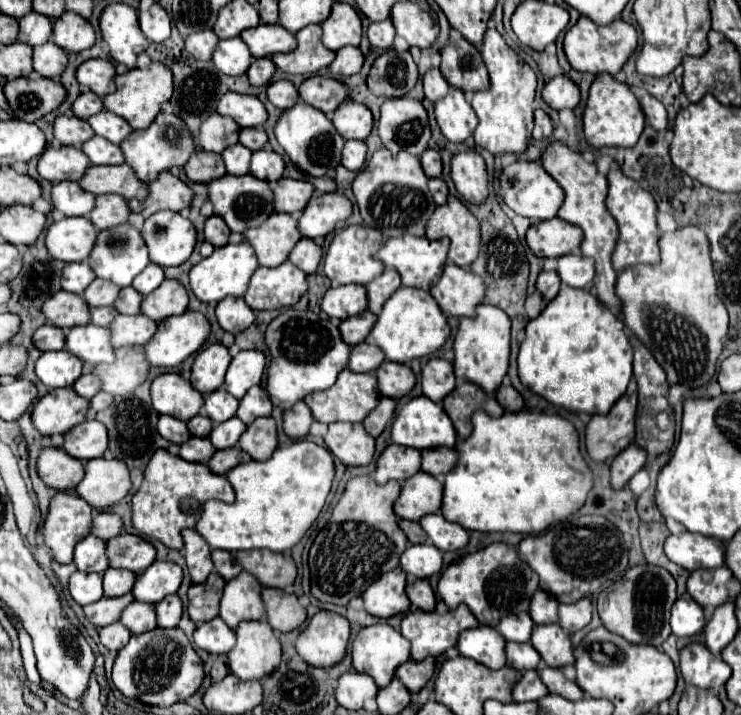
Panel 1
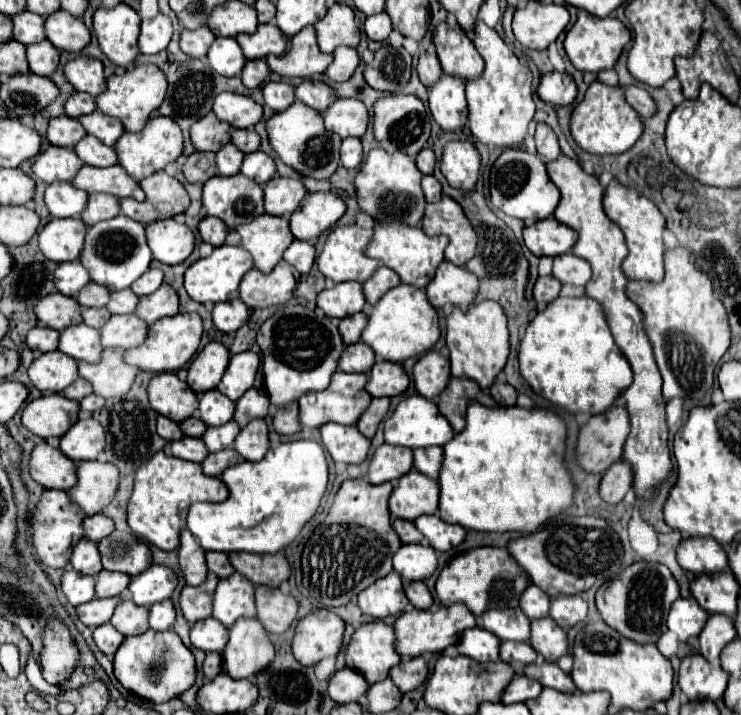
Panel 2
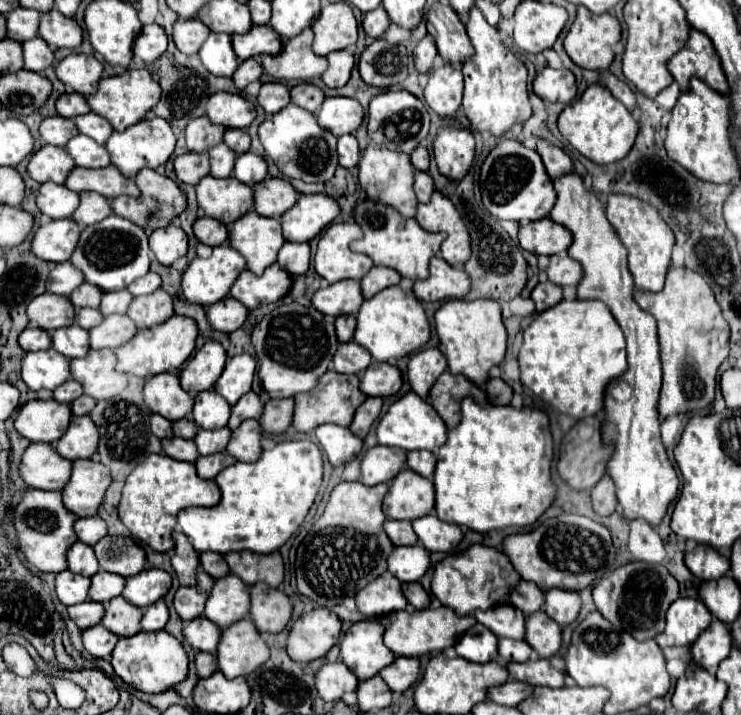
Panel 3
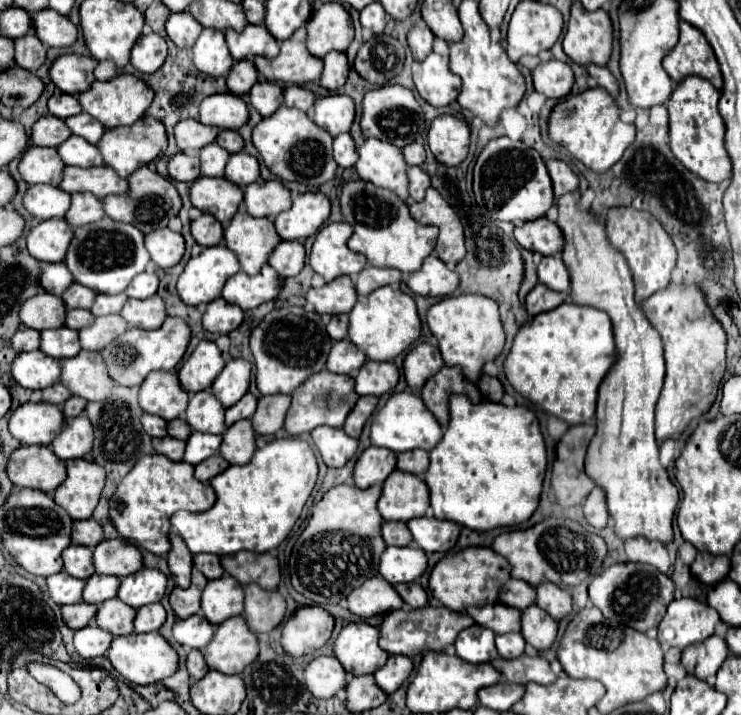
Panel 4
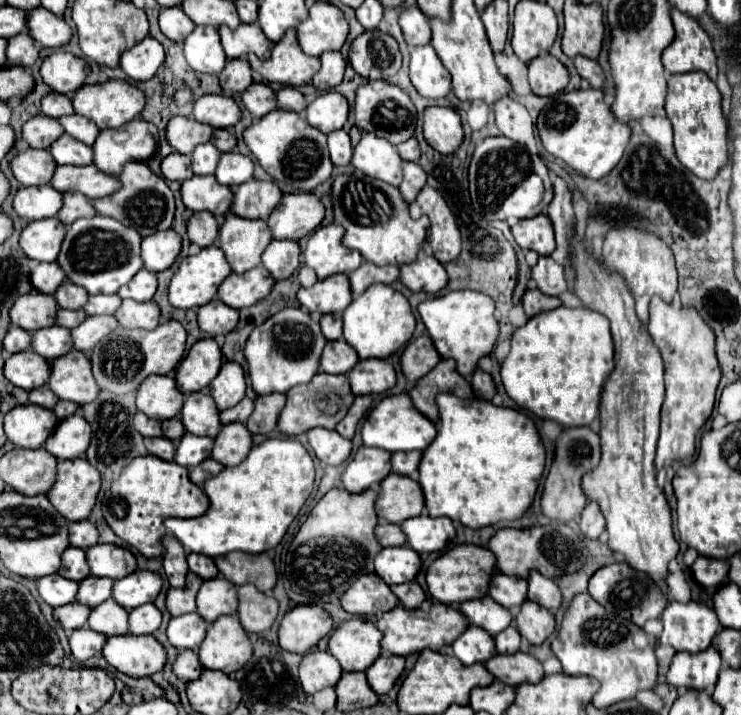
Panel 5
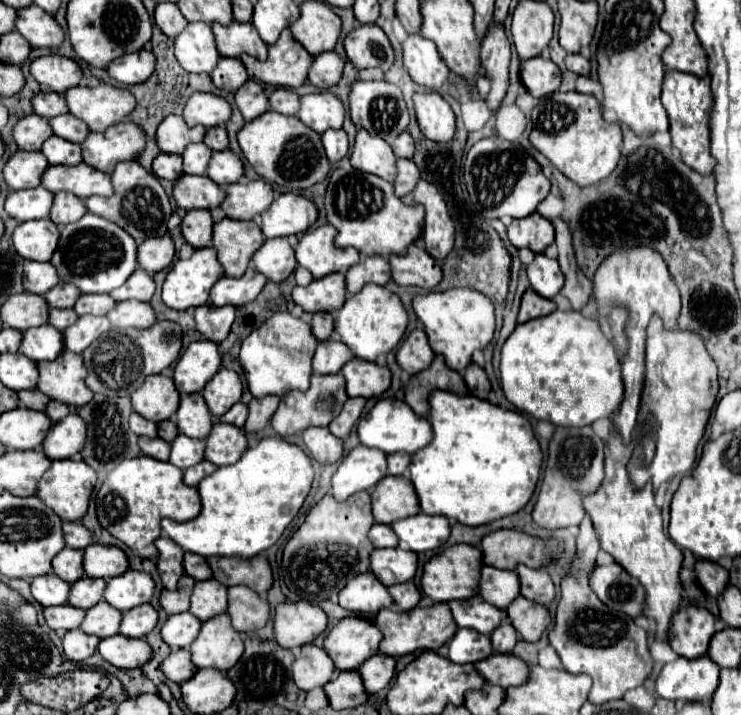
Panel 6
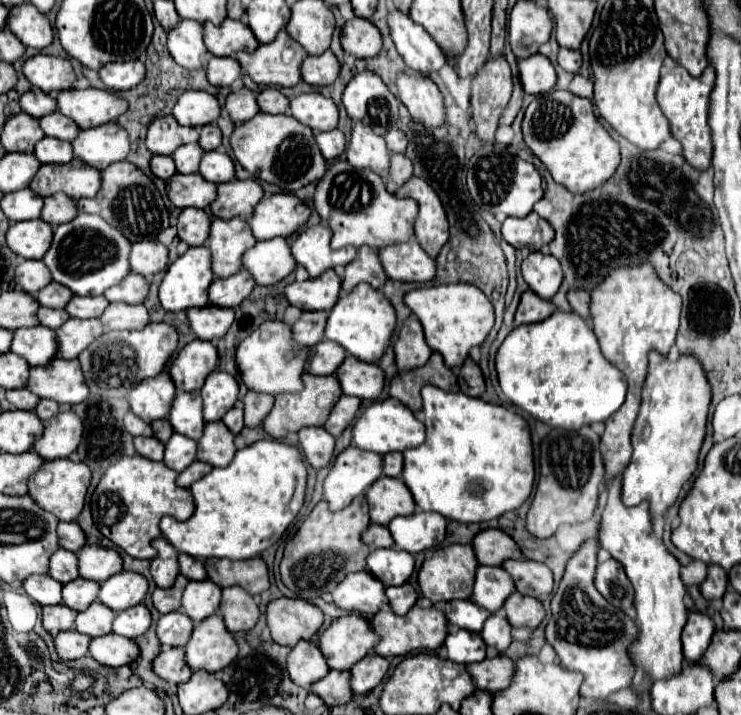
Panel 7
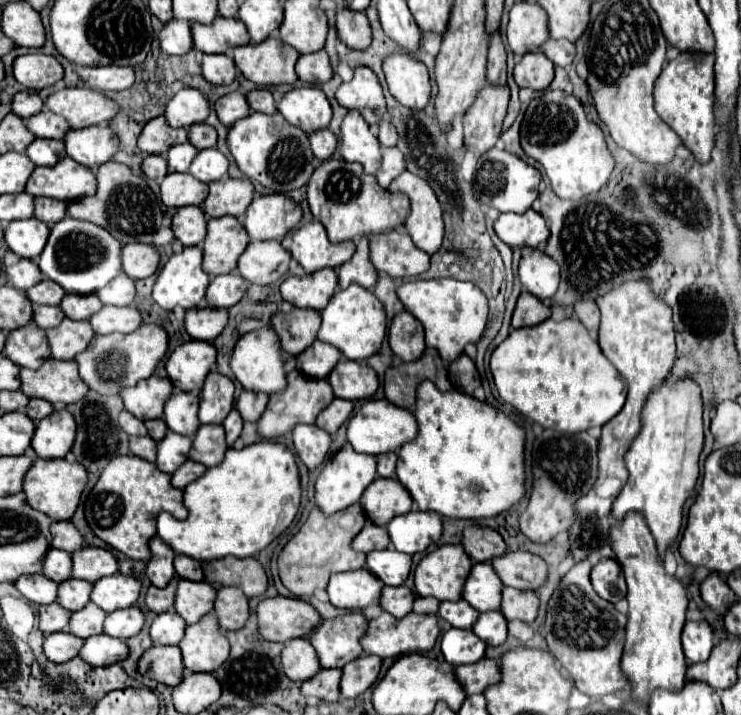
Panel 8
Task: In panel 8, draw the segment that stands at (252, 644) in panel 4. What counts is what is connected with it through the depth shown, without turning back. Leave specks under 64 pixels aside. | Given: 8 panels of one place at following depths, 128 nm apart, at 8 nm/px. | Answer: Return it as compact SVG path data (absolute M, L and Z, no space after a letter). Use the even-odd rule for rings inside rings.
M210 612L200 622L186 628L180 650L188 670L214 672L228 658L230 644L222 634L216 616Z

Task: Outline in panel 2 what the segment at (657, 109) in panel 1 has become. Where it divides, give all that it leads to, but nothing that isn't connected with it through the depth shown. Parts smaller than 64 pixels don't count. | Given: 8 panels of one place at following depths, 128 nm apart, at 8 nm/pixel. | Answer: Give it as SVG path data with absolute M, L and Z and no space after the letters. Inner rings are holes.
M630 84L624 88L624 98L640 114L640 118L648 118L654 114L654 100L650 98L650 94L644 88Z

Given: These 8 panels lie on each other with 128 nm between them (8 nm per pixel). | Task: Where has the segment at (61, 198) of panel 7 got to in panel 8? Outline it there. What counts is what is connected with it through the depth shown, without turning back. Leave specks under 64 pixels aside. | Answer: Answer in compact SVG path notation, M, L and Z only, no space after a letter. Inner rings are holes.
M34 198L34 216L46 224L56 224L66 216L66 204L54 198Z

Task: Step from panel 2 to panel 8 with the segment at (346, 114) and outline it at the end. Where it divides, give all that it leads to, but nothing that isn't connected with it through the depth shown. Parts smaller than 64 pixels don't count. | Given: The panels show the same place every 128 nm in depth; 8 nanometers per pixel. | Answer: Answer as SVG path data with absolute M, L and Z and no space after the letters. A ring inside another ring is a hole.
M302 86L288 90L278 102L276 110L296 128L312 134L316 130L328 128L332 118L332 108L326 94L316 86Z

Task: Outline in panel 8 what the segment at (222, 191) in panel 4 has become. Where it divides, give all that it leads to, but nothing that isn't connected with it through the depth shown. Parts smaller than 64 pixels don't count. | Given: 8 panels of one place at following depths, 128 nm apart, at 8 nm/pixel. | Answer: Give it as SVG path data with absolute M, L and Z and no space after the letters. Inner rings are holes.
M172 172L162 180L160 192L162 192L162 202L168 208L180 208L180 206L188 206L188 204L200 206L204 202L204 198L208 196L208 186L204 182L192 178L190 174Z

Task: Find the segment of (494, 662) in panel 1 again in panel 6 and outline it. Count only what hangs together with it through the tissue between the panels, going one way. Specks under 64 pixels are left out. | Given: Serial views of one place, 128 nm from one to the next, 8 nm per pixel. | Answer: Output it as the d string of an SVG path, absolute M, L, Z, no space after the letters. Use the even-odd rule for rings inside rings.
M460 628L454 638L448 642L450 648L450 660L456 664L474 664L478 660L484 660L492 654L492 644L486 634L480 634L476 630Z

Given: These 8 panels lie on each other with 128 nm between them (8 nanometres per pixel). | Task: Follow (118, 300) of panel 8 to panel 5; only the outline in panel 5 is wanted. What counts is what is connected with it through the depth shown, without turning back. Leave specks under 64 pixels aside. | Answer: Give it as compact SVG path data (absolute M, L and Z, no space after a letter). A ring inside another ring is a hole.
M142 268L130 282L128 286L122 286L118 290L118 296L120 298L132 298L136 302L146 302L146 300L152 300L156 292L156 274Z

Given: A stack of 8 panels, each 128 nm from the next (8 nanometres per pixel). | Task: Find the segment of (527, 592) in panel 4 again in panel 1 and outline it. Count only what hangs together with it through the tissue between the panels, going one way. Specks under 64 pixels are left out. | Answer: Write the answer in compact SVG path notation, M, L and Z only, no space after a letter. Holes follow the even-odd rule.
M536 590L528 614L536 624L558 622L558 602L556 598L552 598L552 594L546 594L544 590Z

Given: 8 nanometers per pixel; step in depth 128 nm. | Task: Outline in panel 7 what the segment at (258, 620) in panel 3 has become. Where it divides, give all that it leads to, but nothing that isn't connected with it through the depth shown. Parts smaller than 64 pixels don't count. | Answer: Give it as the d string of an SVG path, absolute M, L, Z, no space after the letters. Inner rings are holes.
M230 586L222 590L222 602L220 602L220 614L224 618L224 624L230 632L250 630L254 628L260 610L254 598L240 586Z

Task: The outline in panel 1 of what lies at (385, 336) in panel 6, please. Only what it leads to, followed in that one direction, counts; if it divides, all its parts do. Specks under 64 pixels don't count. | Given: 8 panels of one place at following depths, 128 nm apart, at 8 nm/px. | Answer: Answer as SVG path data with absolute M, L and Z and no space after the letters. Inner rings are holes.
M400 286L400 290L396 290L386 300L370 332L370 340L376 346L380 346L386 358L400 364L408 364L414 358L422 358L436 352L446 342L448 336L450 336L450 326L446 322L446 316L438 308L430 292L418 288L406 288L406 286Z

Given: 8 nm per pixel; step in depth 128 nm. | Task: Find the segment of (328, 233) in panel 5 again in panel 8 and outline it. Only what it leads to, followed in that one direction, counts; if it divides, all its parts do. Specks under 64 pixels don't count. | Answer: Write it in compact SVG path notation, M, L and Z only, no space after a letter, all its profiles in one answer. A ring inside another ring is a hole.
M318 220L292 230L290 254L306 270L306 274L320 268L338 268L352 258L354 250L356 246L352 240L332 244Z

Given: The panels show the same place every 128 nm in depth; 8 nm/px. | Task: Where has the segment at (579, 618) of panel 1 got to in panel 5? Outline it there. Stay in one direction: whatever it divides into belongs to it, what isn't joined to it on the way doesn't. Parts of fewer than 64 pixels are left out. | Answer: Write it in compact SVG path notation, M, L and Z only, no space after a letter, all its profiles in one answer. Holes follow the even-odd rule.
M532 570L532 574L528 576L528 600L538 602L540 606L554 612L562 602L562 594L552 578L546 578L540 572Z

